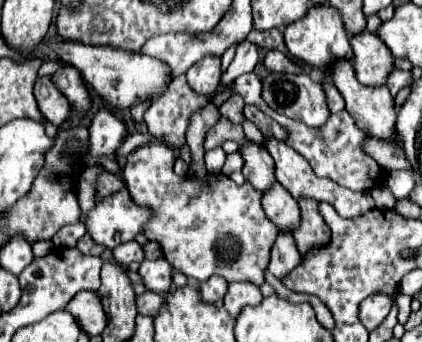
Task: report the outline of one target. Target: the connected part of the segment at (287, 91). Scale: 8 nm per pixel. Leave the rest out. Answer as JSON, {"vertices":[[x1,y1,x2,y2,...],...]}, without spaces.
{"vertices":[[268,73,262,79,262,99,268,103,270,109,296,119,296,121,304,121,308,127,322,127,326,123,326,119,330,117,330,111,326,107,326,97,324,91,318,83,310,81,310,77,306,73,300,75,288,75,288,73]]}

